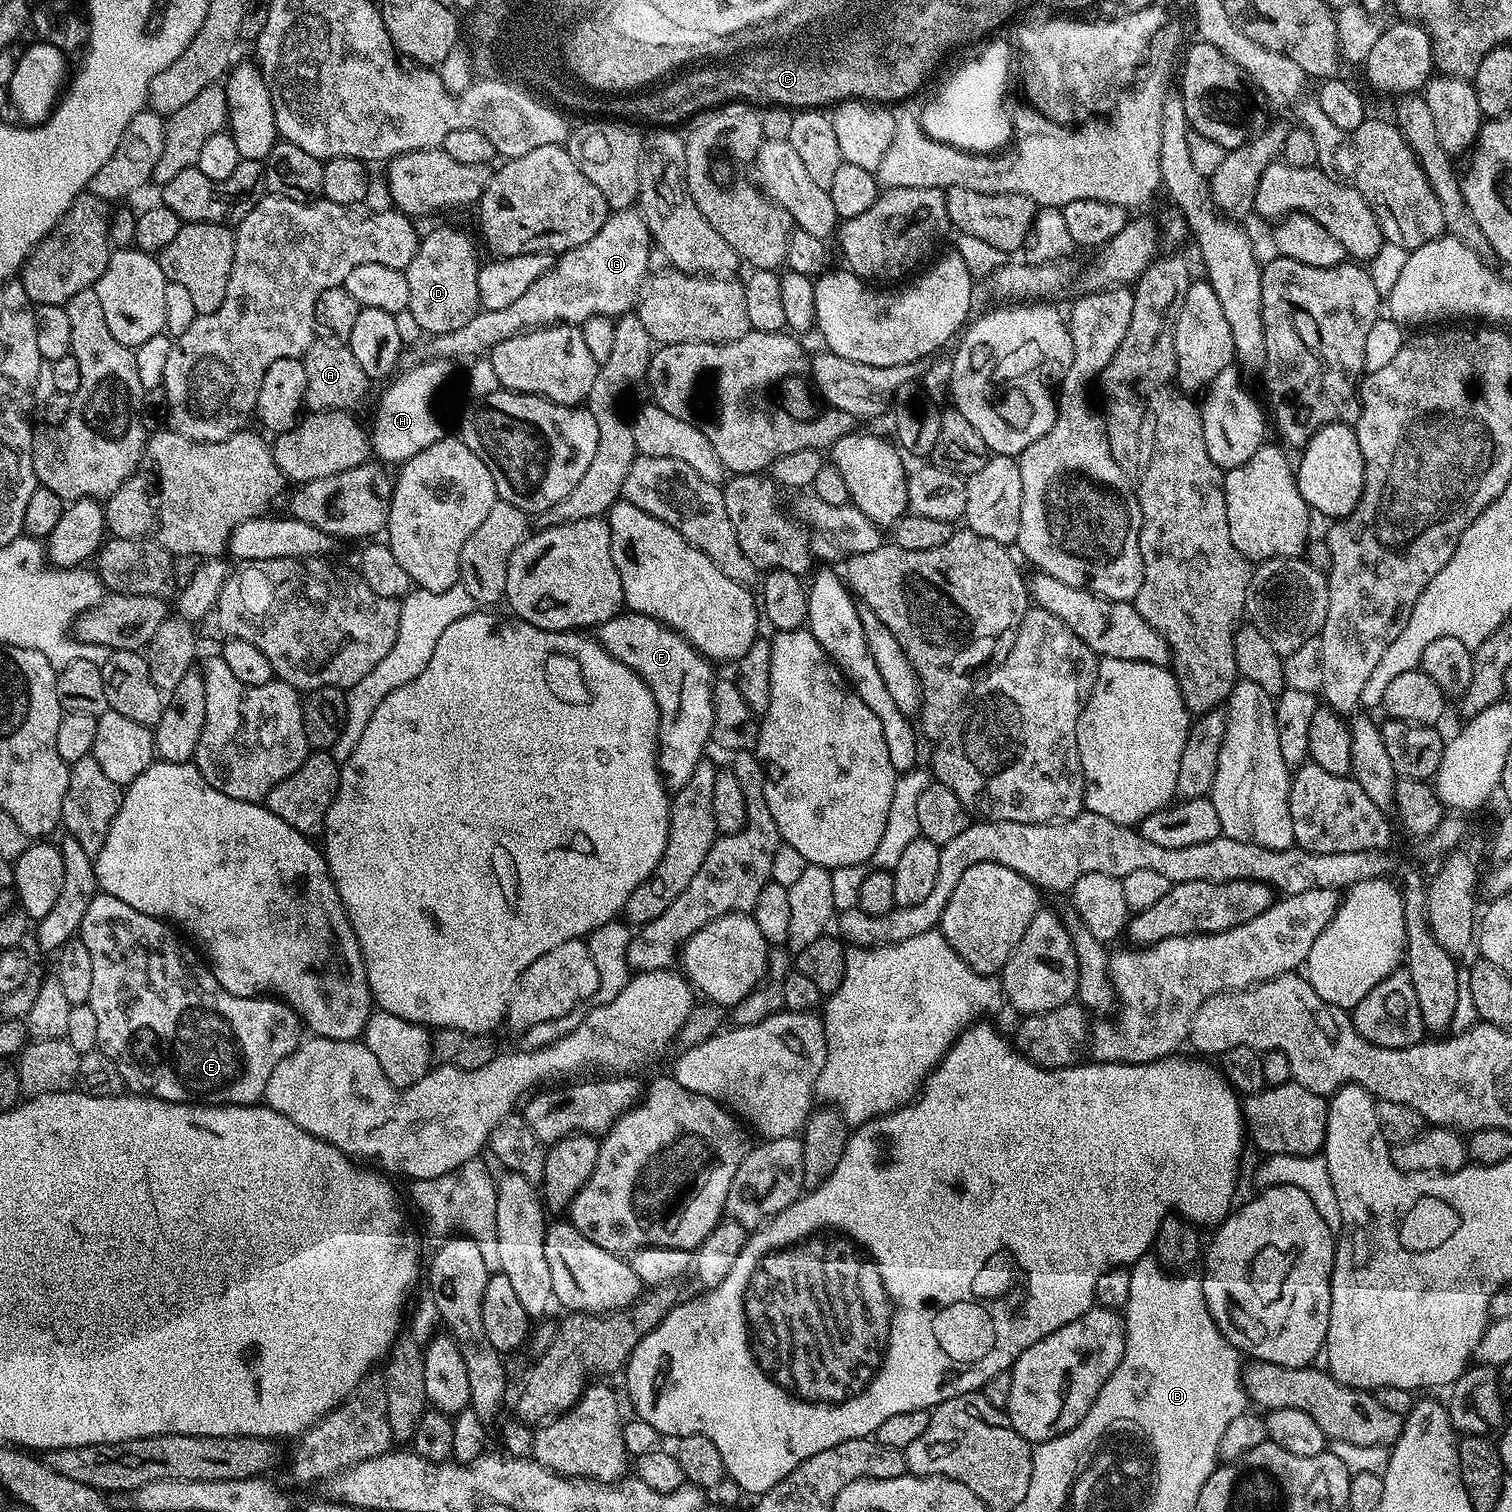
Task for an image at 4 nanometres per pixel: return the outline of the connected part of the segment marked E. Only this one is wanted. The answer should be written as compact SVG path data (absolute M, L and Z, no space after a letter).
M98 894L86 906L86 918L82 918L78 936L86 942L86 950L90 950L94 969L94 979L88 1003L98 1017L98 1048L118 1066L118 1074L122 1074L125 1089L129 1093L142 1096L155 1096L157 1100L169 1100L171 1104L211 1104L223 1106L225 1104L254 1104L264 1099L266 1082L270 1082L270 1074L274 1074L274 1066L282 1062L289 1054L300 1045L302 1039L302 1021L294 1009L289 1008L279 998L257 998L254 996L235 996L230 994L214 978L211 967L203 959L196 957L192 948L187 948L178 937L177 933L165 921L154 916L147 916L134 906L126 906L118 898L107 894Z

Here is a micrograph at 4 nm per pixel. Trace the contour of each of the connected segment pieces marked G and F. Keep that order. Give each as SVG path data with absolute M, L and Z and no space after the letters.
M613 211L590 242L582 242L582 246L563 253L553 268L538 278L538 282L534 282L534 286L530 286L530 290L521 294L511 306L489 312L481 310L459 330L431 337L423 355L453 362L458 360L458 356L480 358L491 353L498 342L530 332L533 328L546 328L549 324L581 326L595 316L619 318L631 313L640 289L650 275L648 260L653 247L654 241L639 211Z
M621 610L614 618L602 622L594 636L613 658L637 672L654 694L654 702L660 708L660 778L673 793L682 790L694 775L694 766L705 759L704 747L709 747L712 738L712 724L716 720L716 708L712 705L713 665L679 632L641 612Z

